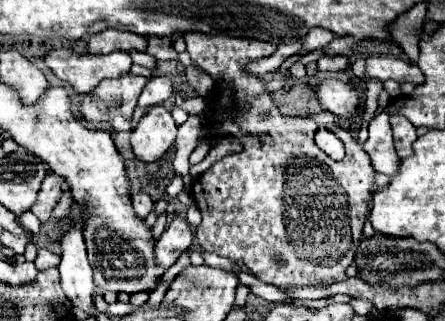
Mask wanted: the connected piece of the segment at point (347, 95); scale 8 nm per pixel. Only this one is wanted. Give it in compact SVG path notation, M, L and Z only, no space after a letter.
M324 79L316 85L316 99L324 111L330 111L342 119L352 121L358 113L358 95L350 83L338 79Z

